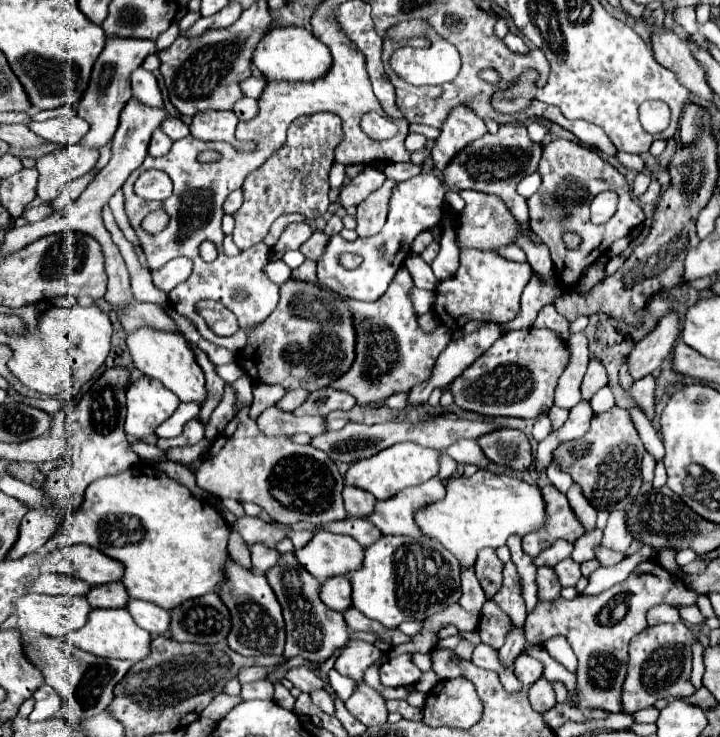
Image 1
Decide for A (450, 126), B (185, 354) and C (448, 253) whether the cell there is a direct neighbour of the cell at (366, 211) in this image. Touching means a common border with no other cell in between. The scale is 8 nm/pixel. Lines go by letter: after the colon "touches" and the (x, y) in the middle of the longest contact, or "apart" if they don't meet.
A: apart
B: apart
C: apart

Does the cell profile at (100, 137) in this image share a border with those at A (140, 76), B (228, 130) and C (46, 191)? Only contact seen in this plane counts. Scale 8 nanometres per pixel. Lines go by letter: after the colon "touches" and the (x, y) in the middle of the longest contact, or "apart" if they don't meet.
A: touches (130, 79)
B: apart
C: touches (89, 145)

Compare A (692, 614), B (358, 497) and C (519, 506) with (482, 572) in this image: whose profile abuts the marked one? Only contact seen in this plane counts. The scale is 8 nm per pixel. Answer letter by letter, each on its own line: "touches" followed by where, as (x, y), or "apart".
A: apart
B: apart
C: touches (480, 550)

